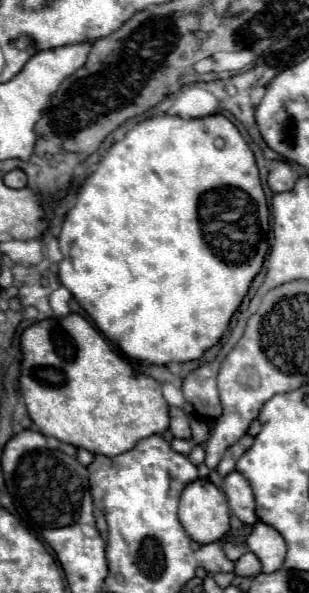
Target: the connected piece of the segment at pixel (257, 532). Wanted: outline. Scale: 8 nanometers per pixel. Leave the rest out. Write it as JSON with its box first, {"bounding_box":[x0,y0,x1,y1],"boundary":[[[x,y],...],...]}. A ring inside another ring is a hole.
{"bounding_box":[246,521,286,573],"boundary":[[[258,521],[252,529],[246,545],[262,561],[264,573],[272,573],[282,567],[284,557],[286,557],[286,543],[284,543],[282,535],[276,529],[272,529],[270,525]]]}

